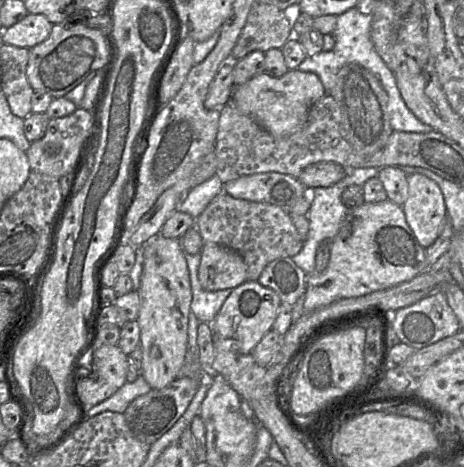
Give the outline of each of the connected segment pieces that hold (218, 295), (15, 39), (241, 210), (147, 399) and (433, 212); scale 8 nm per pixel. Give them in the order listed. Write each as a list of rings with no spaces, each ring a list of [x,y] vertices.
[[[185,253],[185,258],[192,291],[191,312],[195,314],[200,322],[212,323],[232,289],[218,291],[204,290],[198,279],[198,268],[201,260],[200,253]]]
[[[29,14],[1,32],[2,43],[19,48],[32,48],[45,41],[53,24],[41,14]]]
[[[226,193],[217,195],[195,219],[196,228],[204,242],[212,242],[239,253],[247,266],[247,281],[258,281],[262,270],[278,258],[292,258],[303,246],[303,241],[294,227],[290,215],[281,207],[236,199]]]
[[[178,377],[162,389],[151,389],[134,399],[124,412],[126,423],[139,441],[152,444],[165,434],[184,414],[198,390],[199,384],[189,377]]]
[[[407,175],[408,196],[402,209],[409,227],[423,248],[431,246],[446,222],[446,206],[439,186],[425,175]]]

